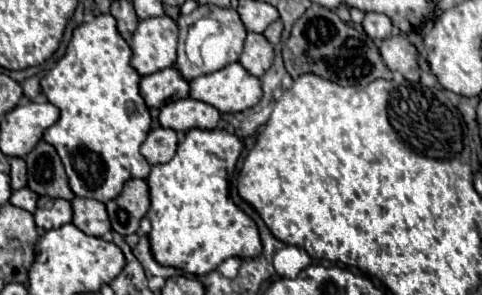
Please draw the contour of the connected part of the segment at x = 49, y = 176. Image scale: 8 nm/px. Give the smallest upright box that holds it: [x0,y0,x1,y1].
[24,141,76,201]

